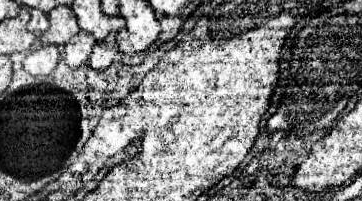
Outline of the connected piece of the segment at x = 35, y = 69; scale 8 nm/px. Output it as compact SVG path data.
M45 45L37 51L31 51L25 61L23 69L31 75L49 75L59 63L59 49L53 45Z

